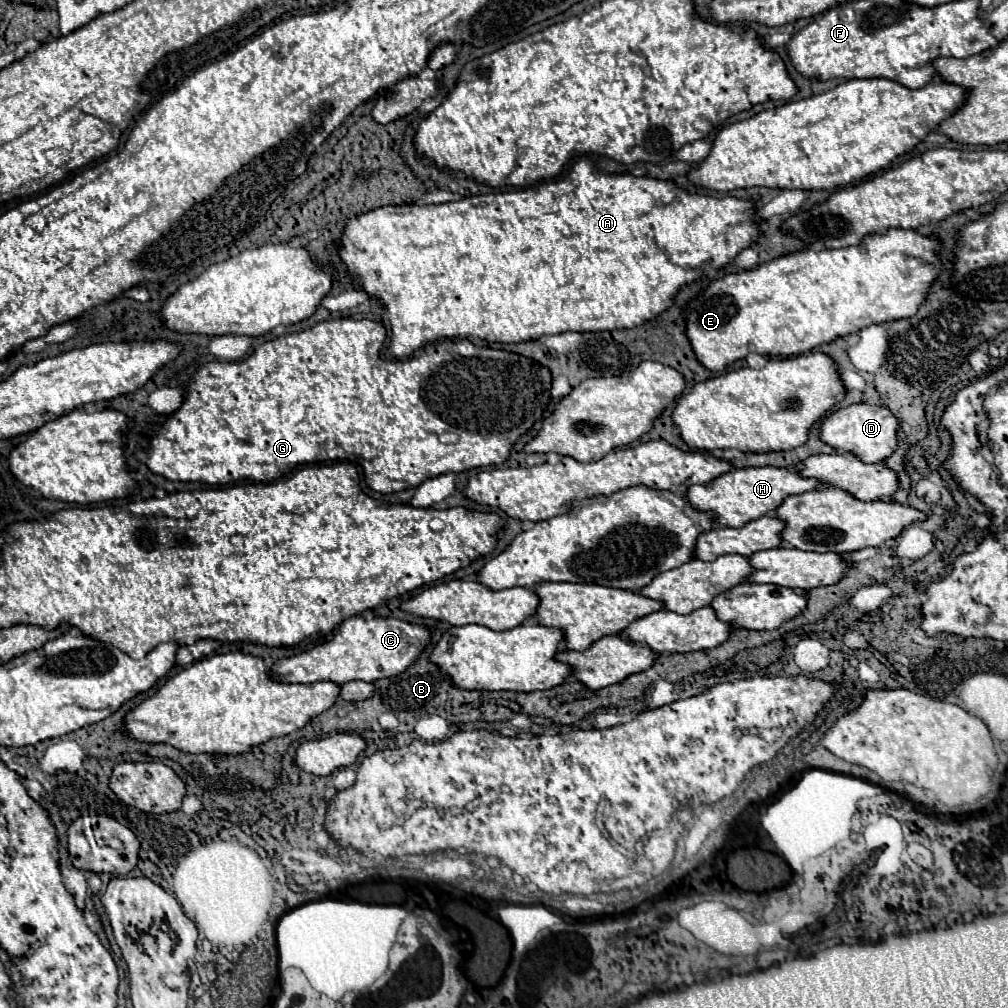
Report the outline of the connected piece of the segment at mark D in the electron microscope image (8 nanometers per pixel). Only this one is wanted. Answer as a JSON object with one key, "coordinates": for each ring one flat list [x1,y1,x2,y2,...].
{"coordinates":[[853,404,833,412,821,426,821,440,833,446,837,452,853,452,863,462,883,462,897,450,897,428,899,420,891,414,887,406]]}

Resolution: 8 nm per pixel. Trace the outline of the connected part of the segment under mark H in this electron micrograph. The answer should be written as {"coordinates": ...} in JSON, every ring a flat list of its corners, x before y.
{"coordinates":[[763,466,763,468,735,468,709,484,693,486,687,490,687,500,697,510,711,510,717,514,717,524,741,528,751,520,757,520,769,512,775,512,787,496,797,496,809,490,817,490,823,486,817,478,803,478,797,470,777,468,777,466]]}

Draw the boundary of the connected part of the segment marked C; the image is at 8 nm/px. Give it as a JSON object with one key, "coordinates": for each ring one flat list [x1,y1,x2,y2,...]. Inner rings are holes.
{"coordinates":[[353,616,345,620,339,632,323,644,301,652,291,658,283,658,273,664,273,676,279,682,299,682,313,684,319,680,331,680,337,684,345,684,351,680,375,682,379,678,391,678,405,672,425,650,431,640,431,630,423,624,403,622,399,618,389,616]]}

